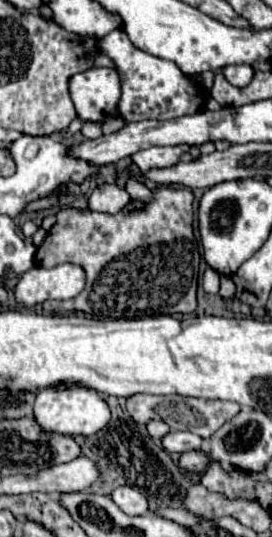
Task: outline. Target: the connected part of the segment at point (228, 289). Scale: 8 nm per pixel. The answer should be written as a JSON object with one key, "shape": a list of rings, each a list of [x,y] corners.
{"shape":[[[221,275],[219,294],[225,299],[233,299],[235,284],[230,276]]]}

